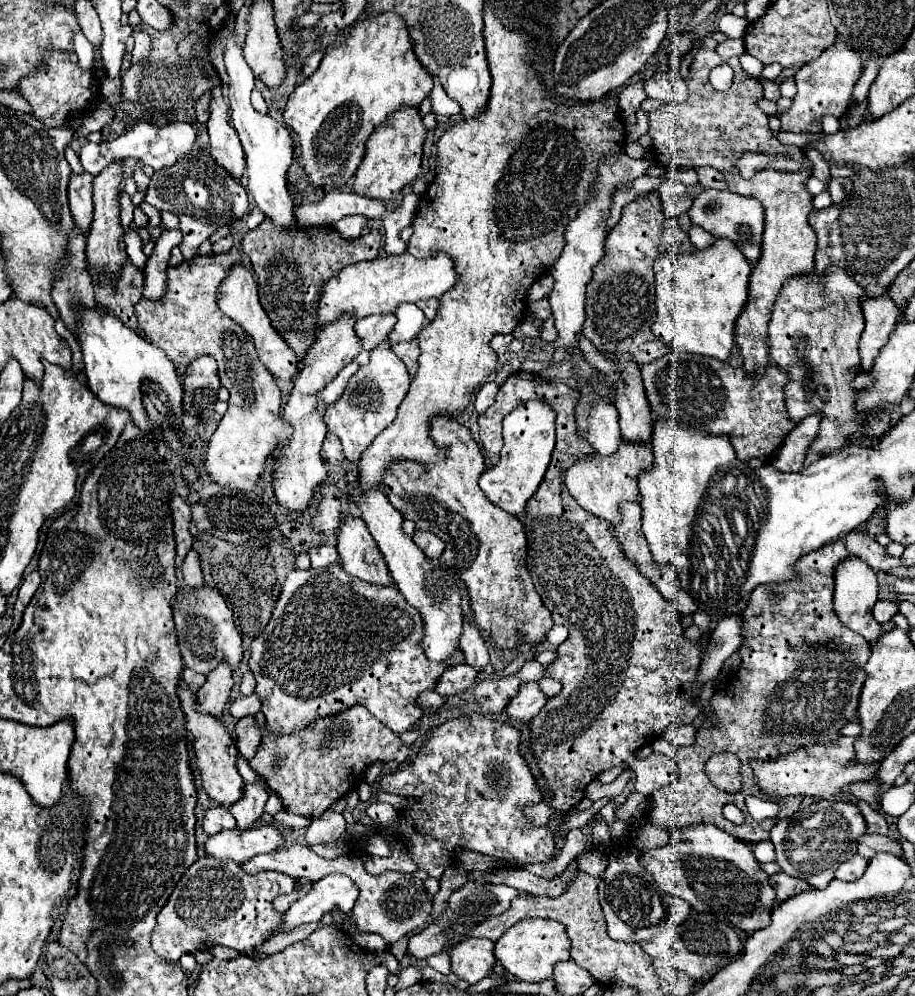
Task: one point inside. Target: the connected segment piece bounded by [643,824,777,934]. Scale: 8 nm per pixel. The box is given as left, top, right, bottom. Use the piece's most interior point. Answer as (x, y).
(714, 872)

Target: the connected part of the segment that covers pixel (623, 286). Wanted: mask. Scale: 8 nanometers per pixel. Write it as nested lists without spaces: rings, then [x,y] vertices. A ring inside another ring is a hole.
[[[651,194],[649,198],[639,198],[629,202],[623,208],[623,216],[619,224],[609,232],[607,244],[605,244],[605,256],[599,260],[599,264],[593,268],[593,278],[587,284],[587,306],[585,306],[585,326],[583,334],[591,340],[591,344],[597,348],[599,354],[629,354],[637,364],[647,364],[657,360],[667,352],[667,346],[659,342],[651,326],[655,322],[655,272],[653,264],[661,252],[697,252],[697,248],[689,242],[689,236],[677,226],[673,218],[669,218],[661,206],[659,194]]]

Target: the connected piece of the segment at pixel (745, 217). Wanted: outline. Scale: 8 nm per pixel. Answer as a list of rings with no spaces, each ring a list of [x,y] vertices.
[[[705,190],[699,196],[695,196],[693,206],[689,210],[689,218],[695,226],[707,230],[715,238],[729,238],[731,242],[741,246],[741,252],[751,260],[751,264],[757,262],[759,250],[761,250],[761,234],[763,234],[763,206],[755,198],[739,196],[729,190]]]

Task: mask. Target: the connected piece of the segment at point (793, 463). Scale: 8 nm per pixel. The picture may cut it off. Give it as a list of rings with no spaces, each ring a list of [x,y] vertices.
[[[807,416],[799,426],[795,426],[781,448],[775,452],[771,466],[775,466],[779,472],[799,472],[803,468],[805,452],[811,440],[817,436],[819,430],[819,416]]]

